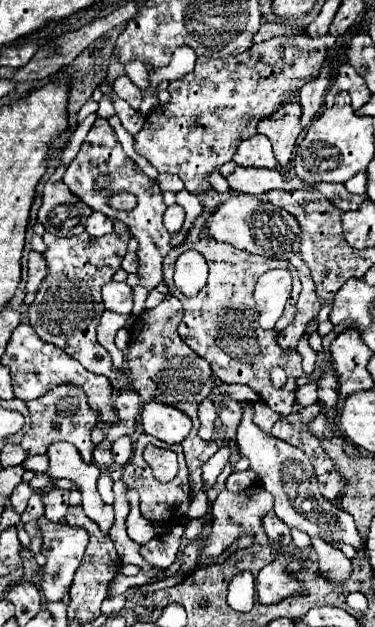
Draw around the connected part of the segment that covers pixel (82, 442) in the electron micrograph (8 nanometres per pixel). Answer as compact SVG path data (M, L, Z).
M63 383L59 387L55 387L55 391L49 391L47 395L41 395L35 401L27 401L29 407L29 415L31 415L31 427L27 429L23 441L33 441L33 435L37 433L53 433L53 439L63 439L73 443L83 461L91 463L93 461L93 443L91 443L91 431L97 425L97 411L87 403L87 395L83 395L81 387Z

